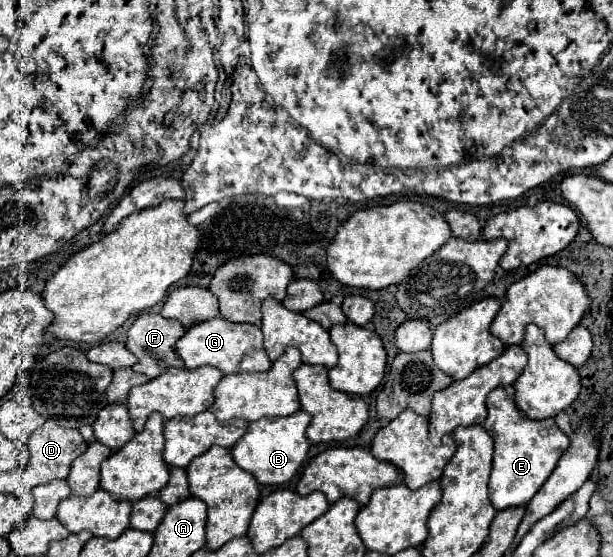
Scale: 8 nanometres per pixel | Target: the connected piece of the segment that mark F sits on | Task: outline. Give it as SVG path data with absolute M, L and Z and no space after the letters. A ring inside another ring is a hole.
M143 313L135 319L135 323L131 325L129 333L127 333L127 349L135 353L137 363L131 367L135 373L143 373L149 379L155 379L157 375L161 375L165 369L169 367L183 367L181 357L175 353L175 343L177 339L181 339L185 333L185 327L175 321L175 319L165 319L159 313Z

